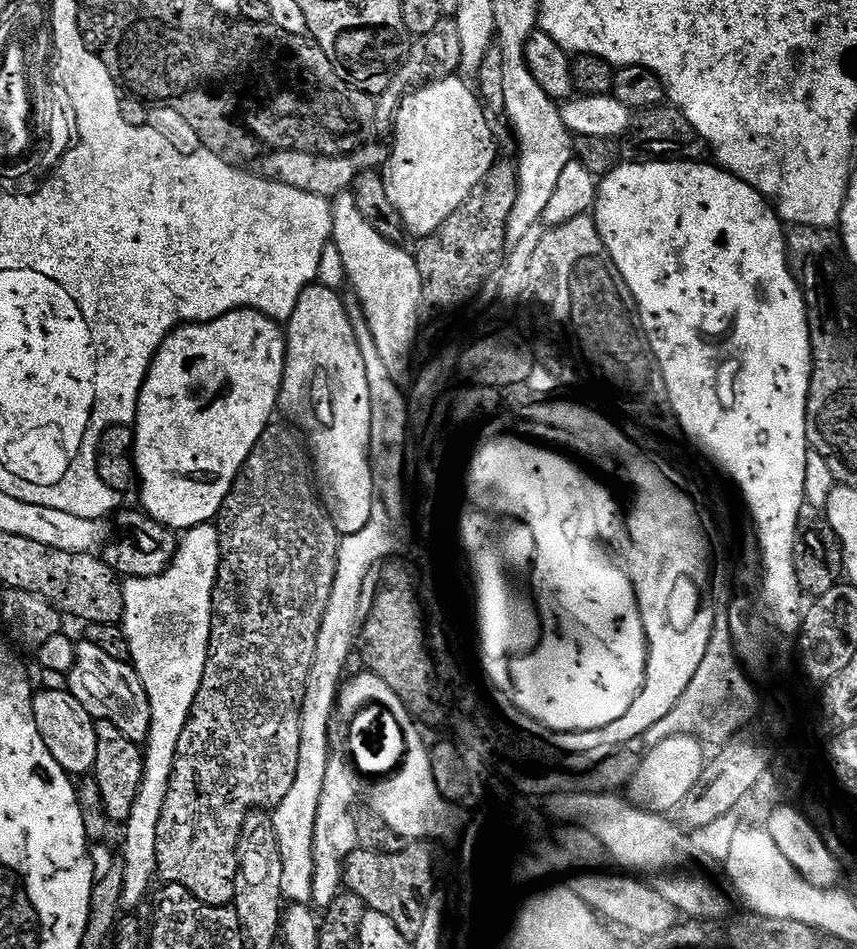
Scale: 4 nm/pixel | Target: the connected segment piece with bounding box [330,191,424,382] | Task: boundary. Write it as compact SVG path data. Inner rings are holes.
M344 191L337 195L335 199L331 201L332 208L332 239L331 243L338 246L339 253L342 254L342 262L346 265L346 274L348 275L347 283L352 284L352 288L356 291L358 299L358 306L363 310L366 322L370 326L370 334L374 334L374 346L378 346L378 354L382 358L382 366L386 366L386 371L390 378L397 382L404 382L404 379L408 376L408 371L412 368L412 351L416 348L416 336L418 340L418 333L422 328L422 321L420 322L420 308L422 309L422 301L424 298L424 291L422 290L422 274L418 274L418 266L416 265L416 257L411 251L408 252L399 243L392 243L382 236L377 230L374 230L370 226L369 222L366 222L366 218L362 216L358 206L355 204L355 198L351 191Z

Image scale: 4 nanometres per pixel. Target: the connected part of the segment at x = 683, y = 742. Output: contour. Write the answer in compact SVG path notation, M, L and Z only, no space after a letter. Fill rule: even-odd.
M675 736L664 740L656 747L647 749L636 765L632 779L626 785L626 793L632 799L631 807L644 814L657 814L656 812L673 811L674 806L679 806L682 798L690 794L690 786L698 782L702 759L700 760L702 745L699 740L691 740L688 736Z

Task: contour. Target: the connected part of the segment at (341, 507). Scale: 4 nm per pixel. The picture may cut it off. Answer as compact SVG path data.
M318 282L302 290L294 314L286 322L288 353L278 408L293 420L291 423L306 441L315 475L318 480L320 475L324 483L318 488L322 503L334 530L345 537L358 534L369 521L374 489L368 454L369 387L365 367L360 364L352 317L340 295L337 289Z

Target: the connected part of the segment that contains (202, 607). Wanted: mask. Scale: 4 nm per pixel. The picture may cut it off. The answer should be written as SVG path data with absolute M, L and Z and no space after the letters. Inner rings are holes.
M209 522L200 524L197 528L187 529L179 537L176 556L164 572L148 578L128 578L122 584L122 627L128 643L128 660L142 682L150 710L150 730L142 748L142 775L136 796L132 799L132 809L129 810L127 821L123 825L125 828L122 857L125 864L125 878L122 882L120 906L124 910L136 910L134 908L143 902L144 895L146 900L153 887L152 880L154 881L156 876L158 822L162 814L162 806L166 802L172 767L176 761L178 738L182 738L182 730L192 713L204 677L204 667L208 657L208 638L212 629L212 587L216 584L216 571L219 565L220 533L217 532L215 523Z

